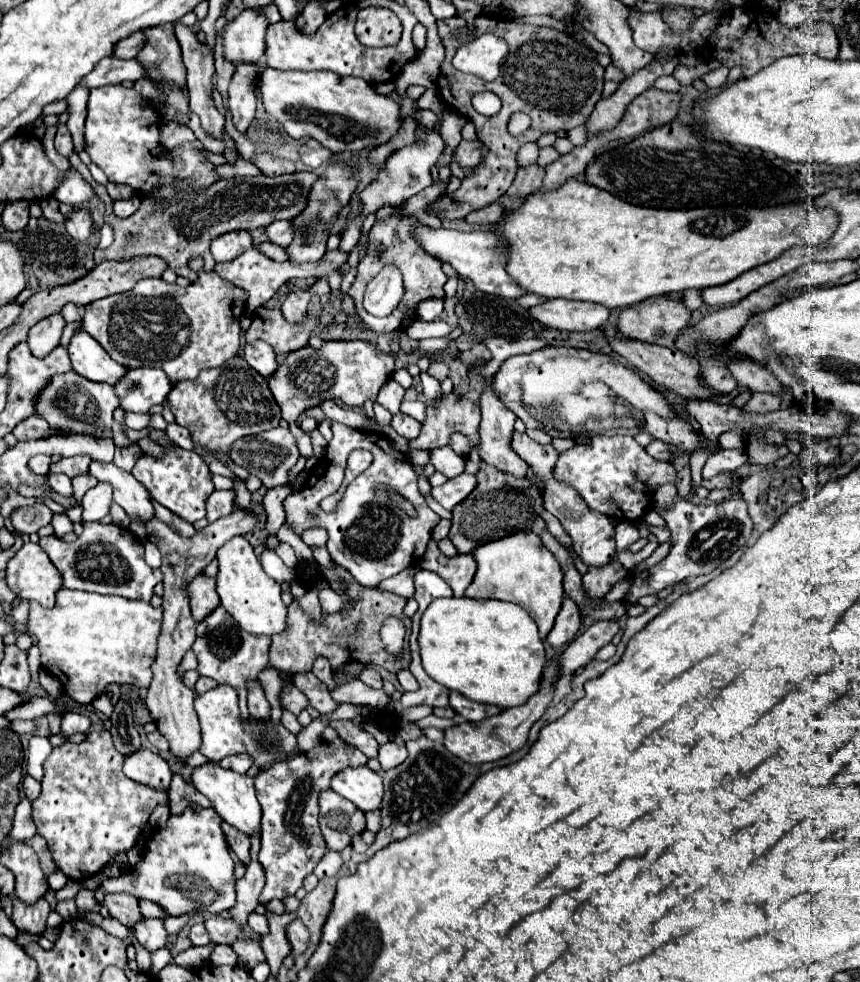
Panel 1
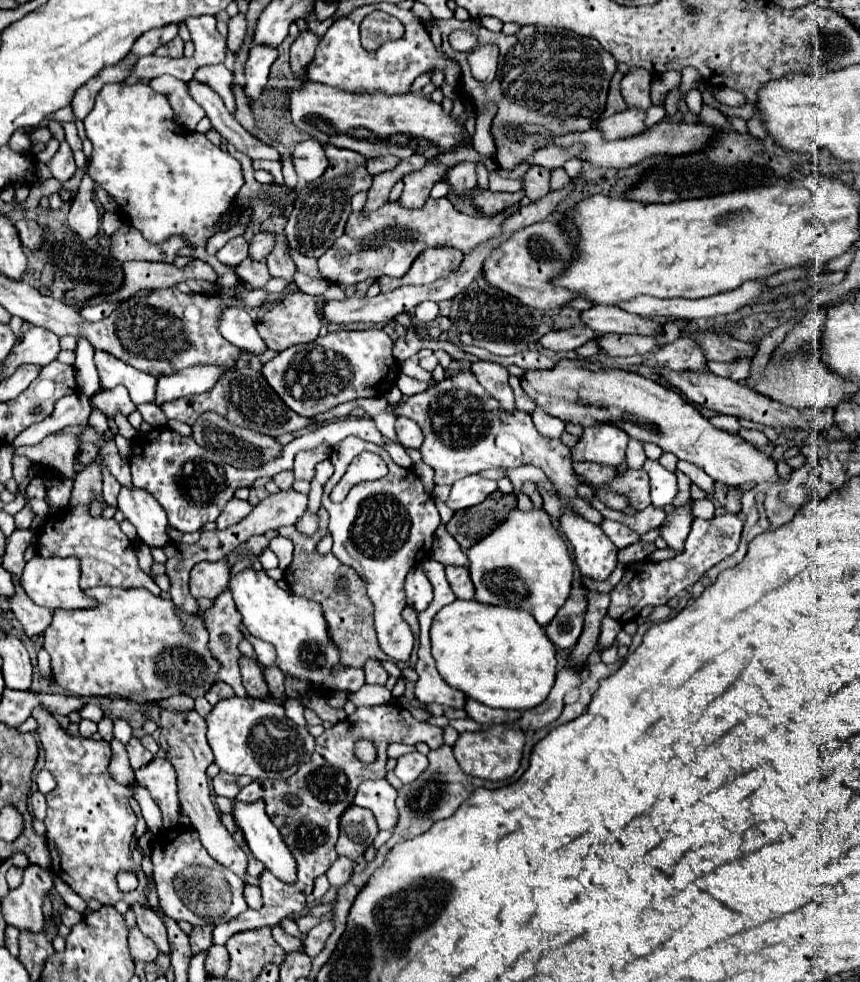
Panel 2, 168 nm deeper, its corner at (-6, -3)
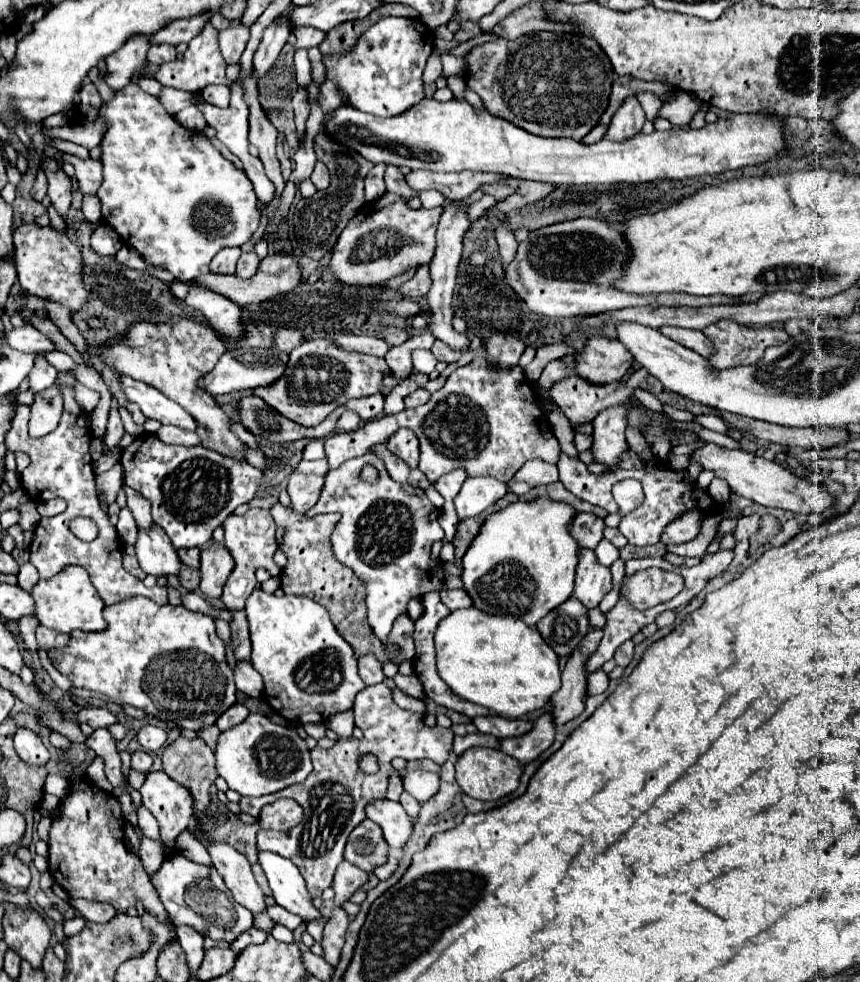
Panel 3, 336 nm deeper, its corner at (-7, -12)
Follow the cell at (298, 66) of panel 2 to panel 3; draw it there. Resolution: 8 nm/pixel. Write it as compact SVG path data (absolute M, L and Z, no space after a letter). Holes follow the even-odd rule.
M299 89L293 95L293 111L295 111L295 125L297 125L297 135L299 135L299 143L305 137L305 121L309 117L309 97L305 89Z

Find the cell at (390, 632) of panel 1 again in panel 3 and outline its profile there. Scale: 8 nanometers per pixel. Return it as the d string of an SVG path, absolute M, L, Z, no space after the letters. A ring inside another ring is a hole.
M365 453L363 457L349 459L341 467L327 473L325 489L321 493L321 499L305 515L313 517L313 515L319 515L319 513L341 513L341 521L337 523L337 527L333 531L333 537L331 537L333 551L335 551L335 557L343 565L351 567L355 571L355 575L361 577L367 583L369 625L373 627L375 635L381 641L387 641L387 637L393 629L393 621L399 615L407 613L407 603L413 597L419 597L419 595L429 593L429 591L443 591L443 589L463 587L463 583L457 575L445 575L443 573L443 561L431 559L433 541L441 541L445 537L445 533L439 525L439 509L427 499L423 489L395 483L389 477L383 461L377 459L375 455ZM365 463L373 463L375 469L379 469L379 481L375 481L375 483L359 481L359 473L361 473Z

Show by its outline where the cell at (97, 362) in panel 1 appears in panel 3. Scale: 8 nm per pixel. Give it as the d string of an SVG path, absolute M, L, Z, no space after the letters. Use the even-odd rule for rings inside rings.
M123 375L121 389L129 397L129 401L133 401L141 407L145 417L157 419L163 425L175 425L183 431L197 429L197 421L181 405L177 405L175 401L171 401L163 393L155 391L151 385Z

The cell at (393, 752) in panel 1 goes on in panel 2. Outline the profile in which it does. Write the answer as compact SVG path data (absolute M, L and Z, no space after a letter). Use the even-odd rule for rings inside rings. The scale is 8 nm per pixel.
M410 752L410 754L404 754L396 760L396 768L394 768L394 774L400 778L402 784L408 784L412 780L416 780L424 768L428 764L428 758L420 752Z

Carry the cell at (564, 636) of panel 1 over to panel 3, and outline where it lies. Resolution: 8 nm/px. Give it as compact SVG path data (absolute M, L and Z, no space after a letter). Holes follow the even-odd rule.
M569 597L557 609L547 613L537 629L557 655L571 655L579 641L589 633L587 609L583 609L575 597Z

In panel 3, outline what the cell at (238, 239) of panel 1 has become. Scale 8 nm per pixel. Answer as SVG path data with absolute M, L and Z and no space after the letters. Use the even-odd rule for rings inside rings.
M227 247L223 251L219 251L215 255L215 259L211 261L211 273L221 273L221 275L233 275L235 273L235 265L241 257L241 249L239 247Z

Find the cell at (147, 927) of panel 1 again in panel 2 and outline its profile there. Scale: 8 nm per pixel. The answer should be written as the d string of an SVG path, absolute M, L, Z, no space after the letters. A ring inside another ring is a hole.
M134 926L130 930L130 936L128 936L128 942L130 942L130 952L132 952L132 958L134 960L144 960L144 962L152 962L156 960L156 956L160 954L158 948L154 948L154 942L144 936L138 926Z

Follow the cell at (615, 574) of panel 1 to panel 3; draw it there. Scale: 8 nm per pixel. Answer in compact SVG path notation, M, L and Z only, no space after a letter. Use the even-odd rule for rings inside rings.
M589 631L583 637L583 641L579 643L579 647L575 647L575 651L571 653L571 657L561 673L561 689L551 697L551 701L553 701L551 717L553 717L555 727L565 725L567 721L575 719L583 711L583 707L585 707L583 697L585 697L585 689L587 689L587 673L585 673L583 665L585 665L587 657L597 651L601 635L603 635L601 631Z

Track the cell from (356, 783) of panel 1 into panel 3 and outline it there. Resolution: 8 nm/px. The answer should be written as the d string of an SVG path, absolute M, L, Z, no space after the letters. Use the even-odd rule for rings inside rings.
M389 799L373 801L371 805L367 805L367 817L381 825L385 841L391 849L401 849L413 833L413 821L409 819L401 803Z

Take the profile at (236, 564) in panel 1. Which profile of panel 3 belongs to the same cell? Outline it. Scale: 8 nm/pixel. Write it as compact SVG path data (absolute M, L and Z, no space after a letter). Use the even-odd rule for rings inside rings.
M255 589L245 603L245 613L251 625L251 643L253 643L251 663L263 677L265 687L263 693L267 697L267 703L275 707L275 711L281 717L303 725L325 723L331 715L353 709L355 695L367 685L357 675L357 657L353 653L353 647L337 633L325 607L307 597L297 595L273 597L261 589Z

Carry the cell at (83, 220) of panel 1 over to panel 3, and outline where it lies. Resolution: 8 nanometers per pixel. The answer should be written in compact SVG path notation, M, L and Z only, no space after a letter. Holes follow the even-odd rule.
M75 157L75 161L71 161L71 165L75 167L75 177L79 183L79 189L83 195L93 195L97 193L101 181L103 181L103 165L101 159L79 159Z

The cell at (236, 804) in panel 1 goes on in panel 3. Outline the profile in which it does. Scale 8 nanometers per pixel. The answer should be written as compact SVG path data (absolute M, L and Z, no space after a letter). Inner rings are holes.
M265 851L265 853L259 853L259 861L267 875L267 881L277 905L299 915L303 923L323 919L319 909L315 909L313 905L313 899L305 887L305 881L299 869L289 859L283 859L275 853Z

